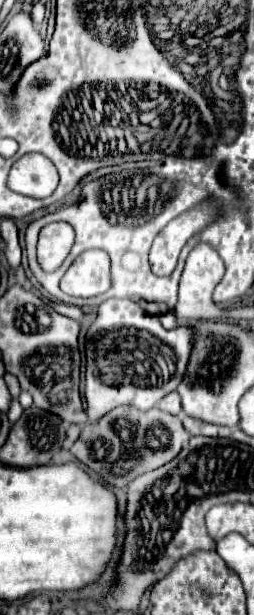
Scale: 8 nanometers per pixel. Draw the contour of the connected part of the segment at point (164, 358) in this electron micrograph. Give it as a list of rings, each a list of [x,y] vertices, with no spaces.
[[[127,298],[105,300],[85,336],[85,398],[89,420],[97,422],[117,406],[135,406],[139,410],[153,408],[183,380],[191,350],[191,328],[179,326],[165,330],[159,318],[145,314],[139,304],[133,304]]]

